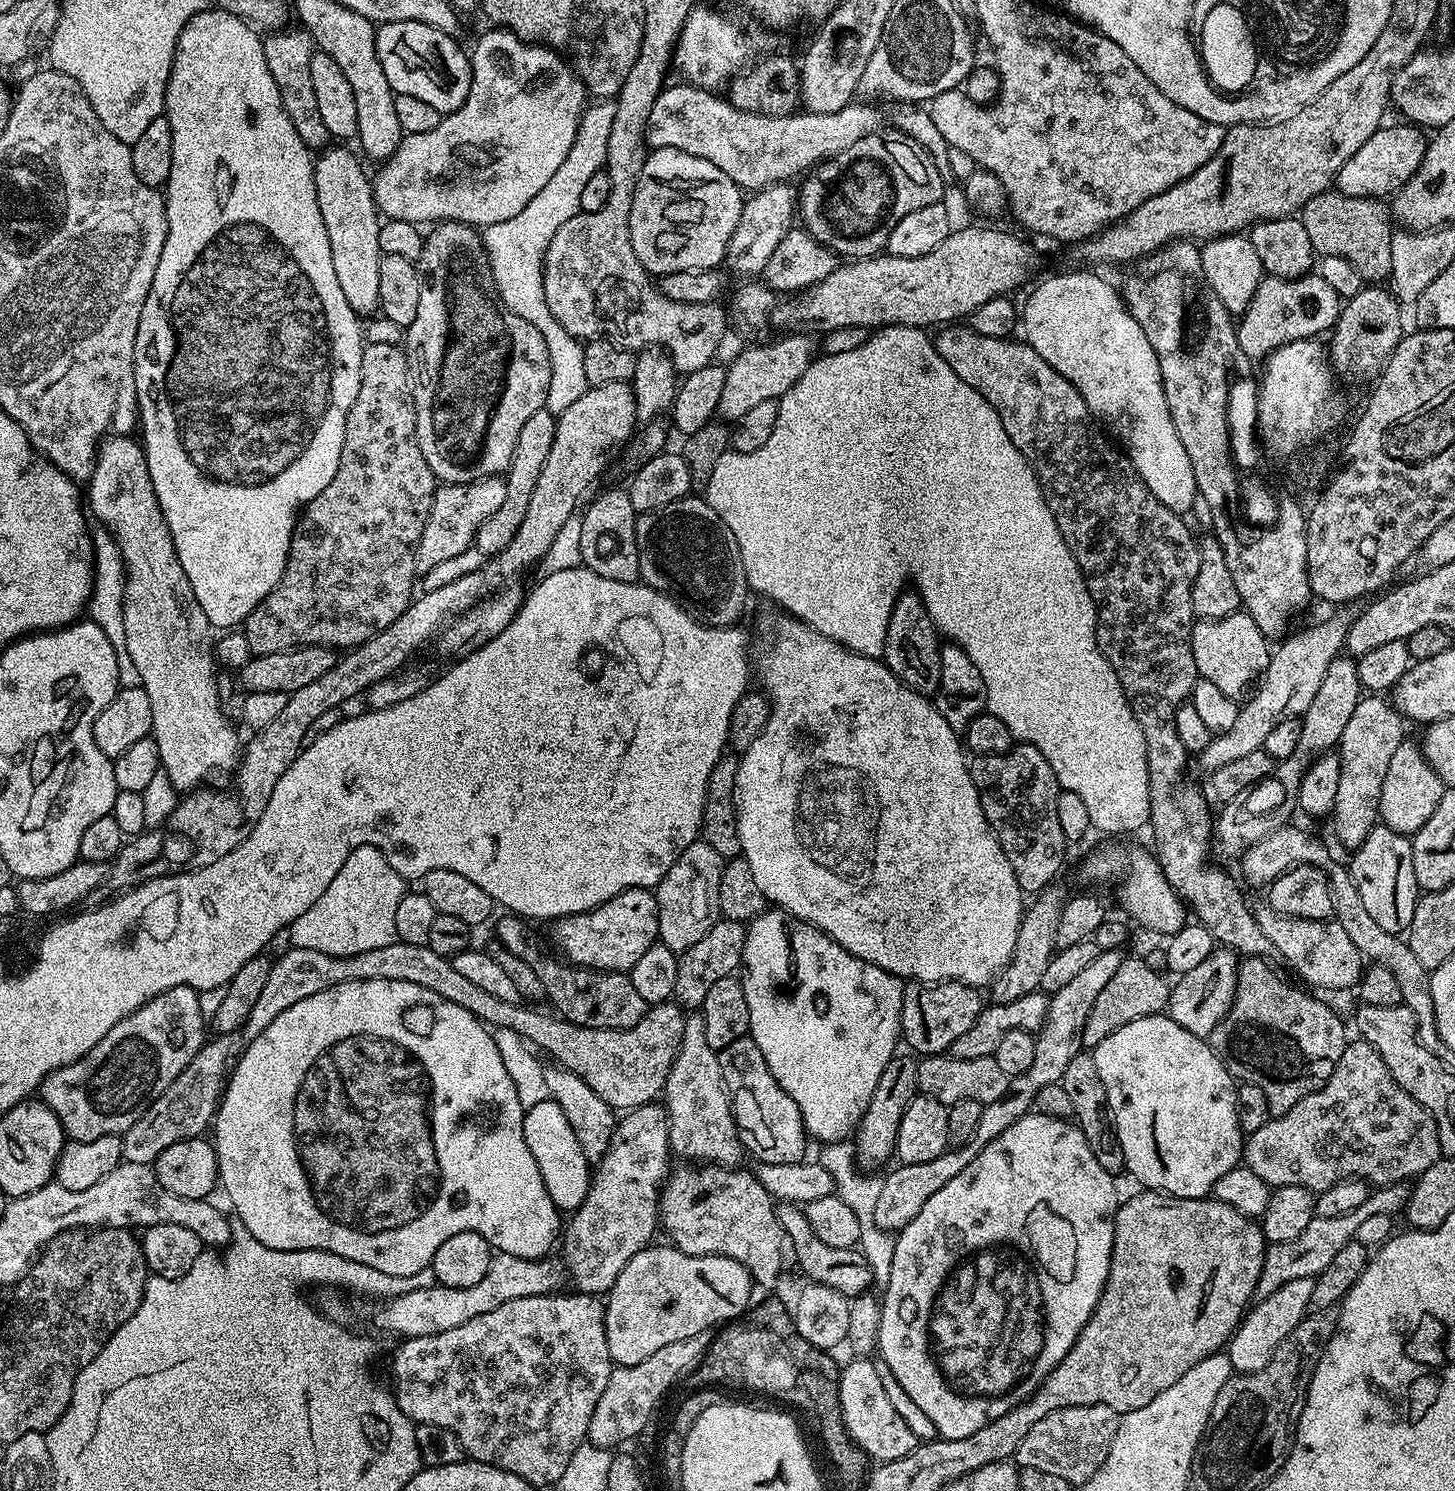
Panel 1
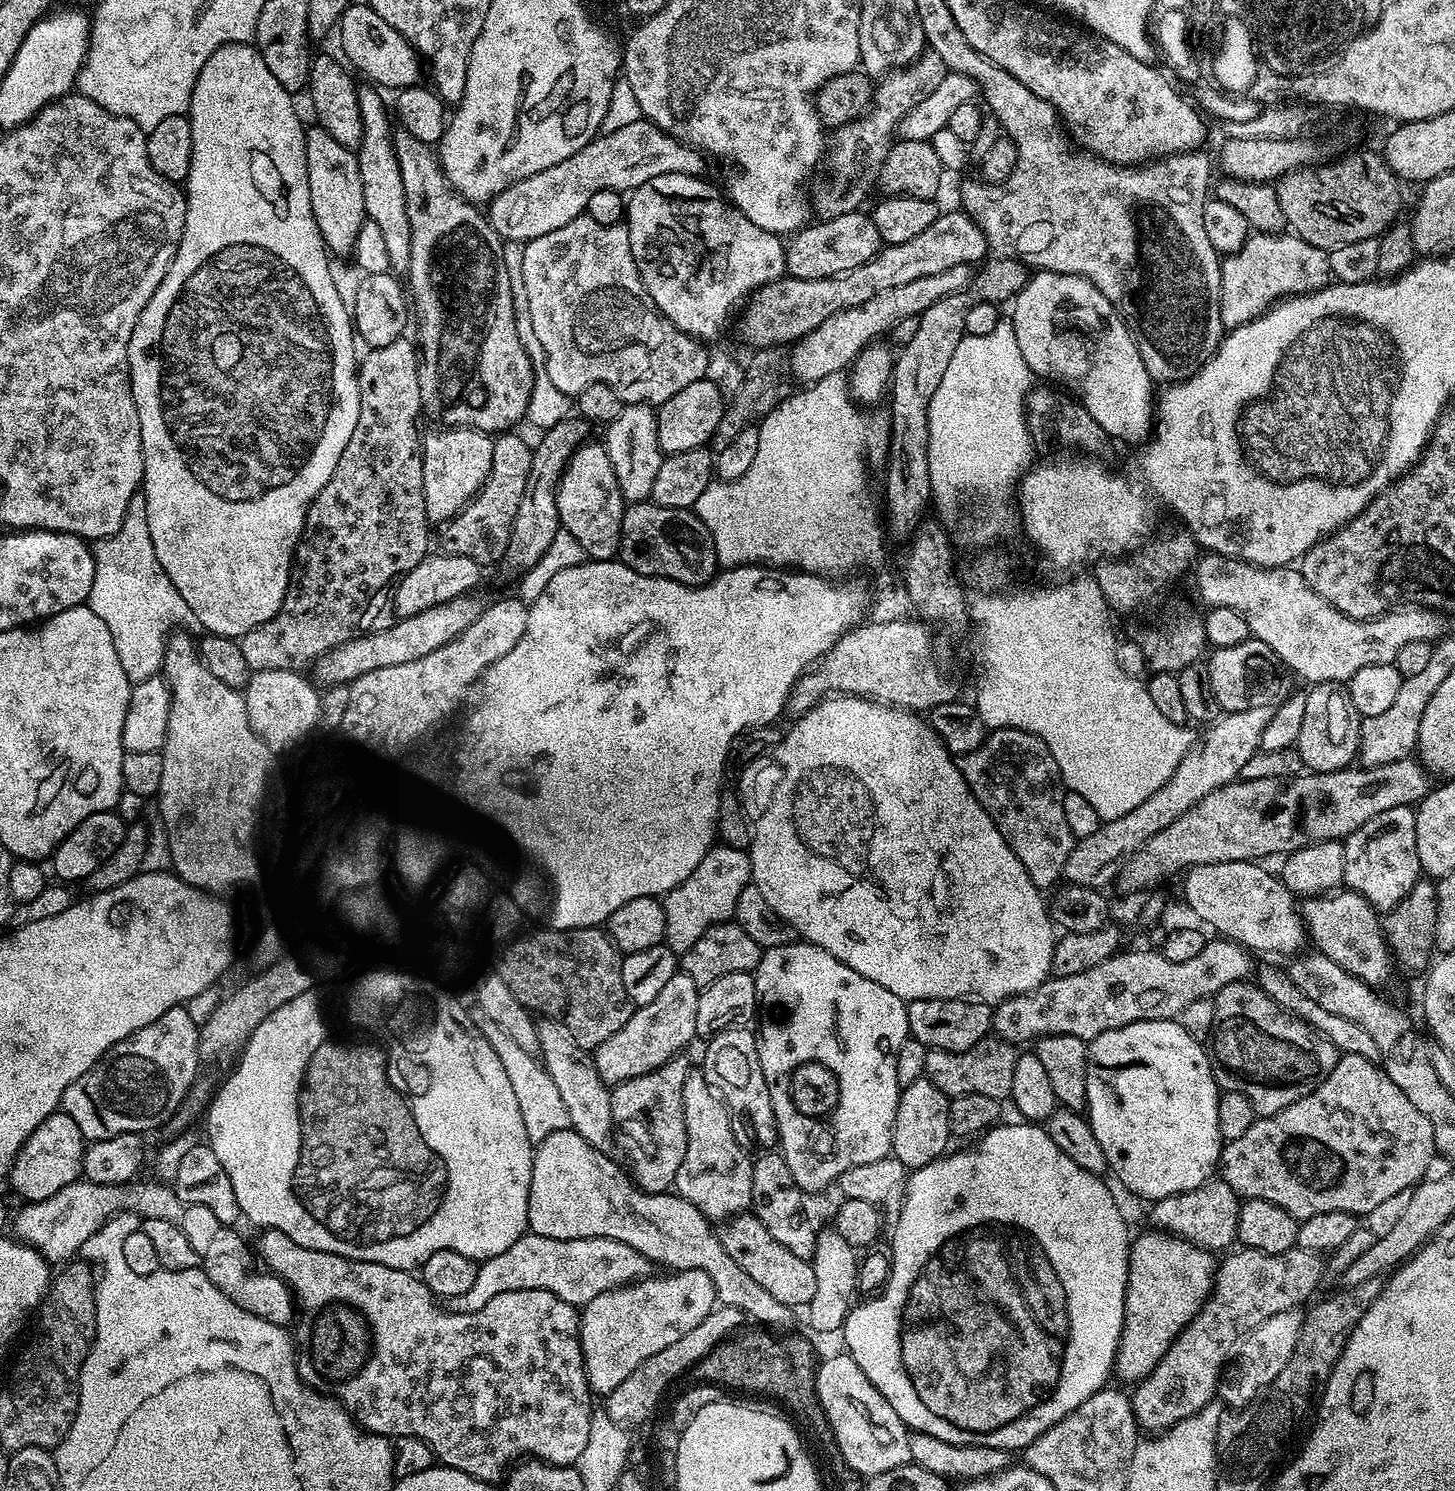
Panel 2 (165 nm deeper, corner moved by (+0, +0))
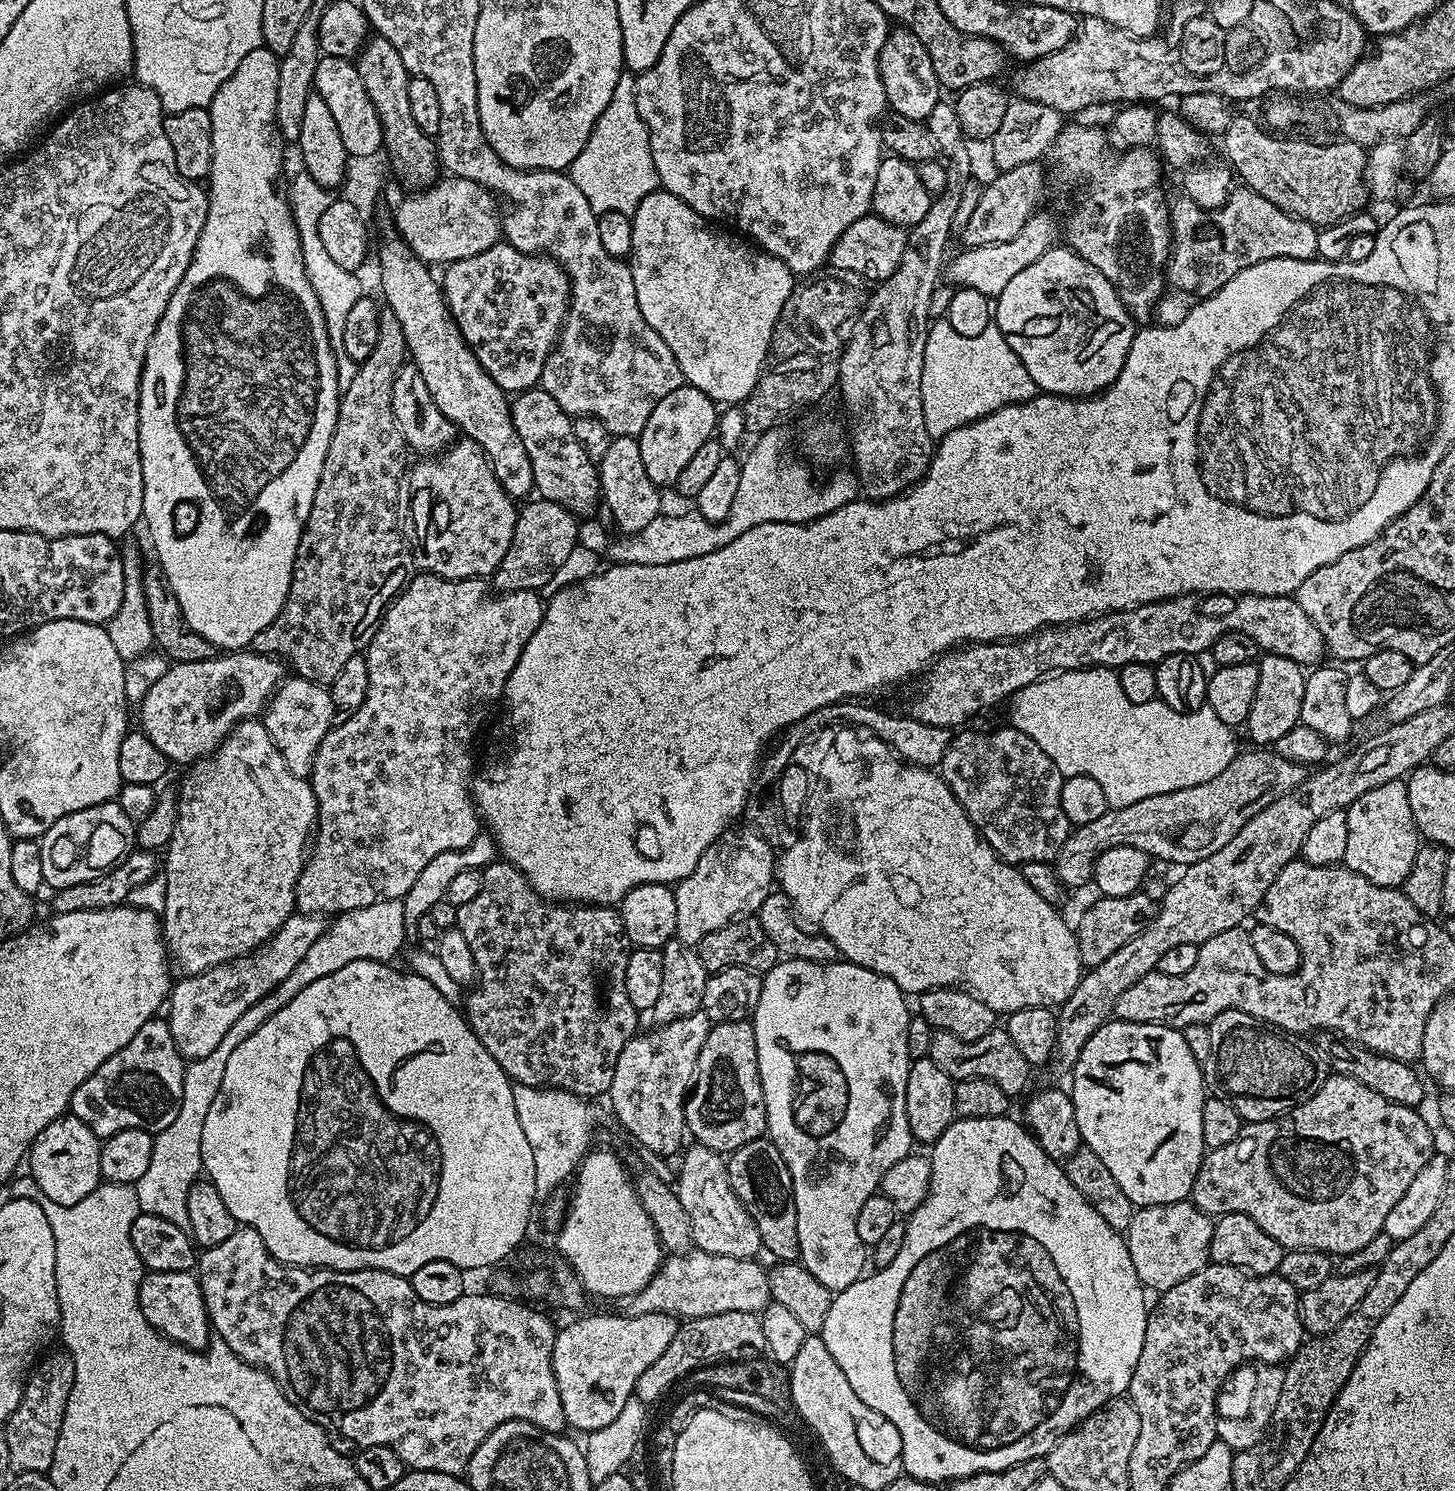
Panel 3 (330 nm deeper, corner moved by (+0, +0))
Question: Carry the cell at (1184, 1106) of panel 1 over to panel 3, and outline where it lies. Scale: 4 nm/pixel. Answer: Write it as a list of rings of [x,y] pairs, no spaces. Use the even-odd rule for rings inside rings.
[[[1109,1019],[1107,1024],[1103,1024],[1088,1039],[1086,1046],[1082,1046],[1082,1054],[1078,1054],[1075,1064],[1071,1065],[1070,1072],[1072,1072],[1070,1095],[1076,1107],[1082,1144],[1102,1158],[1103,1165],[1110,1170],[1110,1178],[1114,1178],[1118,1182],[1118,1186],[1122,1188],[1132,1205],[1135,1205],[1136,1208],[1145,1208],[1146,1206],[1158,1206],[1189,1199],[1192,1195],[1194,1178],[1206,1155],[1206,1149],[1202,1142],[1202,1106],[1206,1099],[1206,1089],[1201,1061],[1196,1060],[1194,1054],[1190,1054],[1190,1046],[1186,1046],[1183,1031],[1167,1024],[1131,1024],[1125,1020]]]

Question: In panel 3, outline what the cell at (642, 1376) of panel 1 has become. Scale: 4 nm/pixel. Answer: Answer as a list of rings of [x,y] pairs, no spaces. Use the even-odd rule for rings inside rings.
[[[730,1310],[730,1314],[710,1314],[706,1318],[685,1319],[677,1327],[674,1342],[666,1346],[666,1351],[642,1378],[636,1383],[635,1397],[644,1405],[650,1406],[658,1399],[671,1384],[680,1379],[691,1377],[699,1368],[706,1368],[710,1364],[722,1364],[737,1359],[741,1354],[748,1354],[751,1348],[767,1349],[767,1338],[763,1333],[761,1317],[754,1312]]]

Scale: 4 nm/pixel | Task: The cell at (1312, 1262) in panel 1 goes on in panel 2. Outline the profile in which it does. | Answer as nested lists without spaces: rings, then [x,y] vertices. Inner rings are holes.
[[[1241,1247],[1240,1252],[1236,1251],[1229,1251],[1223,1257],[1225,1260],[1219,1261],[1212,1292],[1200,1307],[1200,1313],[1180,1331],[1180,1336],[1172,1343],[1170,1350],[1166,1350],[1166,1354],[1158,1362],[1158,1366],[1154,1366],[1149,1376],[1135,1385],[1136,1393],[1133,1391],[1130,1396],[1132,1409],[1137,1425],[1143,1431],[1144,1428],[1148,1431],[1145,1433],[1166,1432],[1178,1422],[1190,1418],[1190,1414],[1202,1410],[1202,1406],[1209,1404],[1217,1395],[1216,1383],[1220,1380],[1220,1367],[1227,1360],[1229,1363],[1237,1341],[1250,1330],[1262,1326],[1266,1318],[1274,1318],[1274,1314],[1282,1314],[1282,1310],[1307,1305],[1313,1299],[1311,1296],[1315,1294],[1316,1287],[1322,1284],[1325,1261],[1313,1251],[1299,1247],[1286,1250],[1282,1254],[1266,1254],[1246,1247]]]

